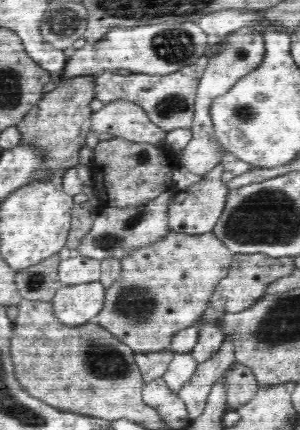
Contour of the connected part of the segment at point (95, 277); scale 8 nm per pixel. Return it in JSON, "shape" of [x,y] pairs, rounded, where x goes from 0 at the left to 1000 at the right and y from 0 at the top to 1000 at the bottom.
{"shape":[[[240,591],[233,600],[197,607],[193,642],[210,665],[267,663],[333,653],[340,619],[330,602]]]}

